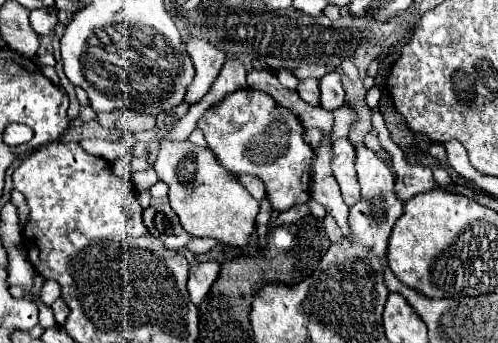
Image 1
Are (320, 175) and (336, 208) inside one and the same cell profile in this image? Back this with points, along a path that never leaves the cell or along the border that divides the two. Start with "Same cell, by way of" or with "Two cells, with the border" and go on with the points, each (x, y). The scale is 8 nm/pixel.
Same cell, by way of (322, 184)

